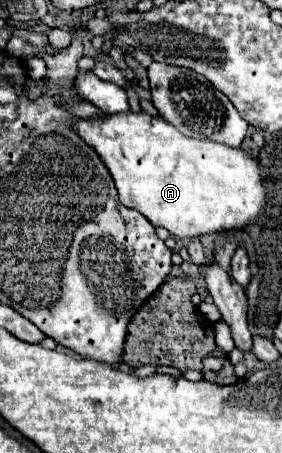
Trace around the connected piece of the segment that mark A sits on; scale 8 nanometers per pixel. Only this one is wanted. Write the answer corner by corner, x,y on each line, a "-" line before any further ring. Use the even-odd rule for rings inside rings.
131,110
77,120
75,132
107,166
121,204
141,212
153,226
163,226
173,236
193,238
243,230
263,210
265,188
259,162
241,148
183,136
163,118

